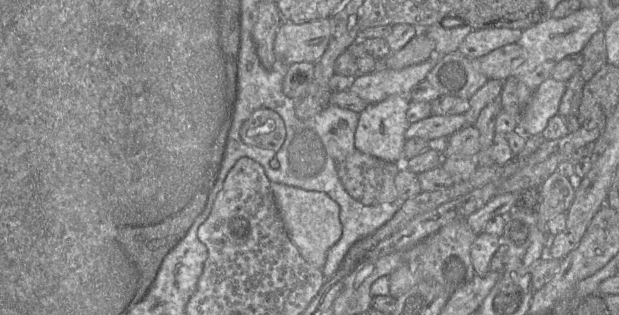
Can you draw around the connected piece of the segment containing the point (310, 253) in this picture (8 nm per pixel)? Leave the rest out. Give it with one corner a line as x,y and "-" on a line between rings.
271,182
271,189
289,238
306,262
321,269
325,264
329,248
342,235
338,203
326,193
307,191
282,183

